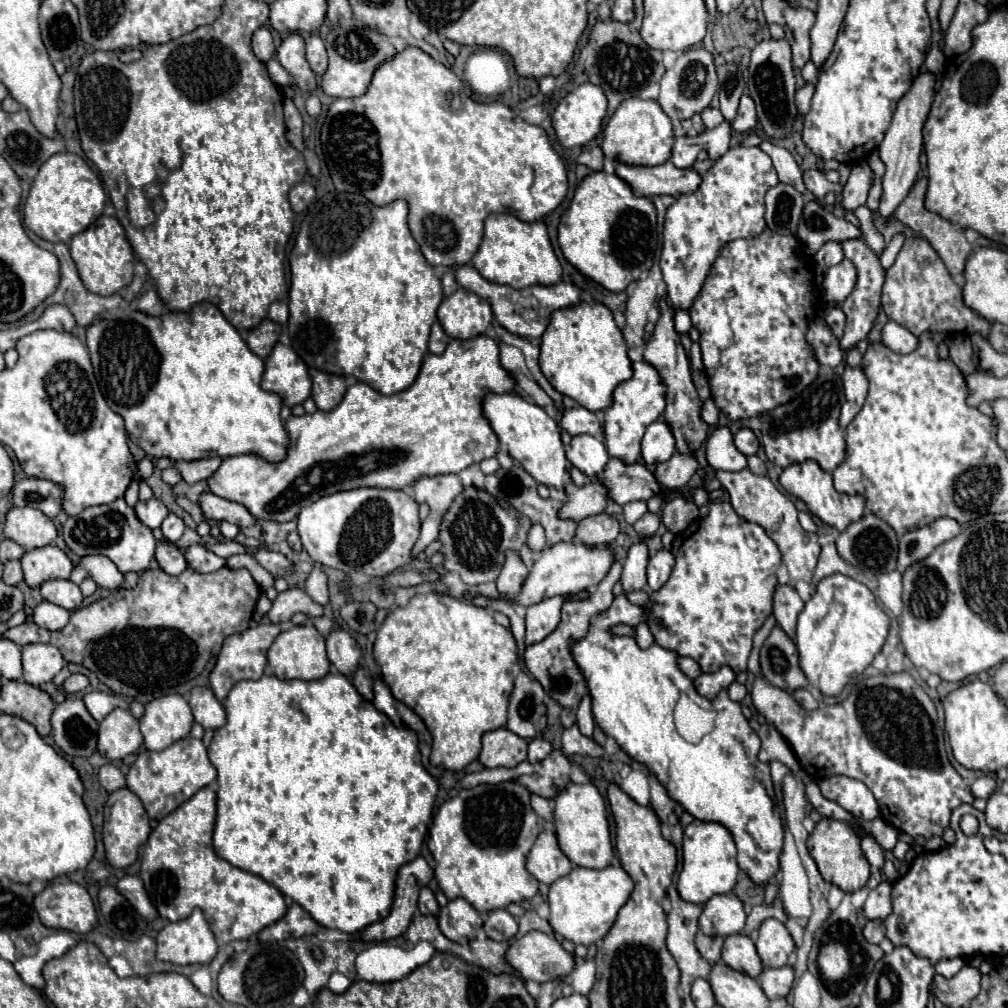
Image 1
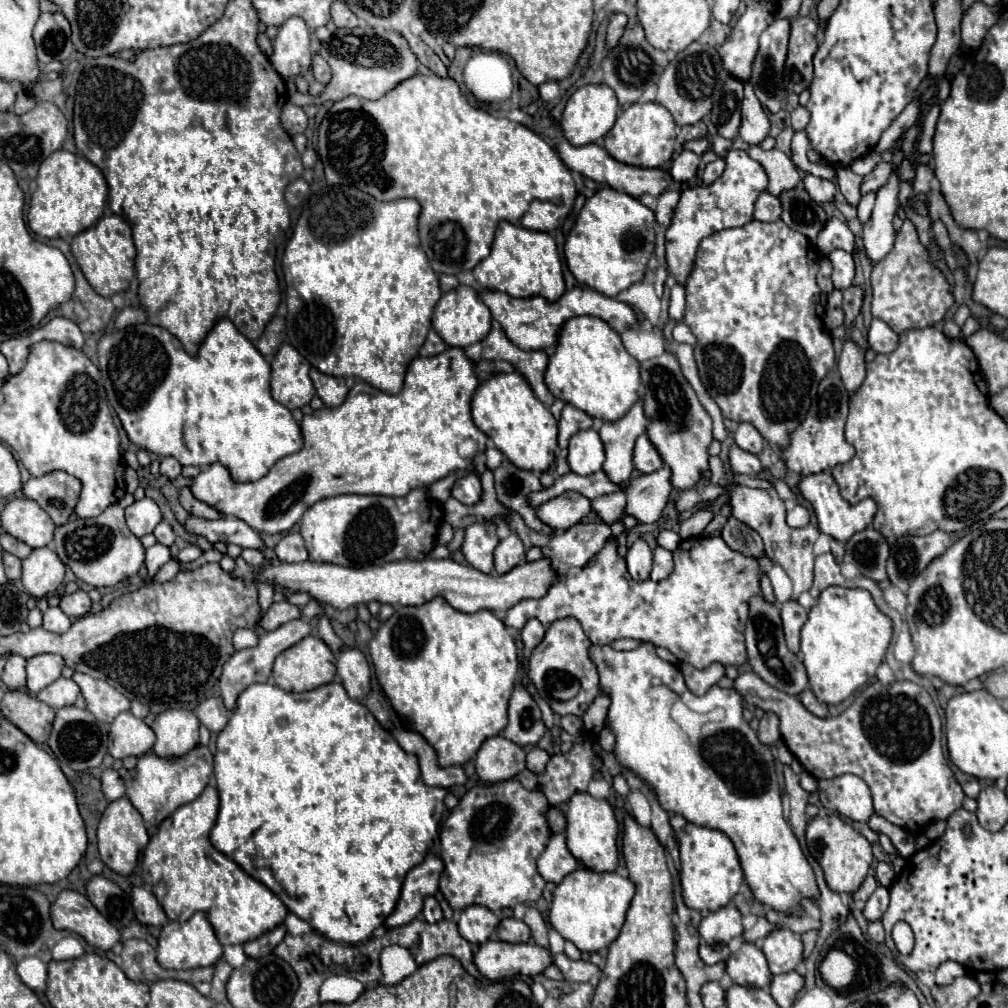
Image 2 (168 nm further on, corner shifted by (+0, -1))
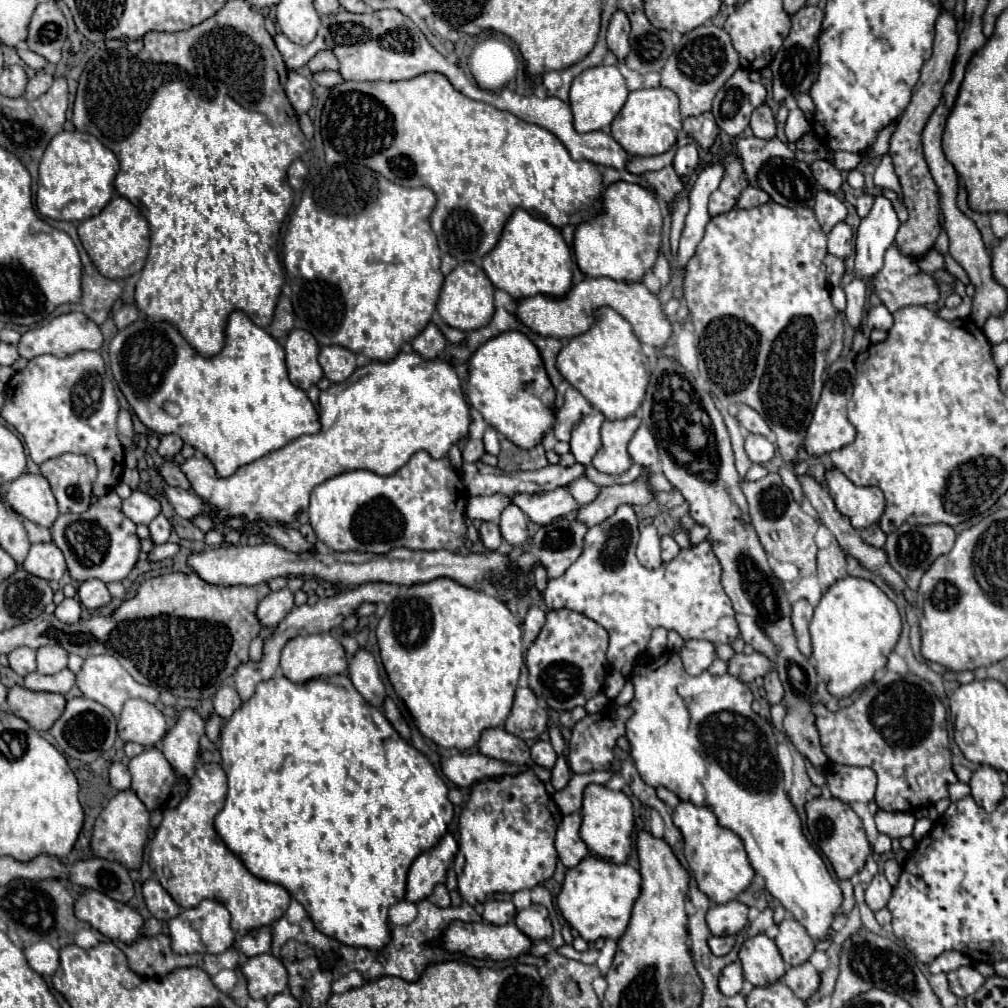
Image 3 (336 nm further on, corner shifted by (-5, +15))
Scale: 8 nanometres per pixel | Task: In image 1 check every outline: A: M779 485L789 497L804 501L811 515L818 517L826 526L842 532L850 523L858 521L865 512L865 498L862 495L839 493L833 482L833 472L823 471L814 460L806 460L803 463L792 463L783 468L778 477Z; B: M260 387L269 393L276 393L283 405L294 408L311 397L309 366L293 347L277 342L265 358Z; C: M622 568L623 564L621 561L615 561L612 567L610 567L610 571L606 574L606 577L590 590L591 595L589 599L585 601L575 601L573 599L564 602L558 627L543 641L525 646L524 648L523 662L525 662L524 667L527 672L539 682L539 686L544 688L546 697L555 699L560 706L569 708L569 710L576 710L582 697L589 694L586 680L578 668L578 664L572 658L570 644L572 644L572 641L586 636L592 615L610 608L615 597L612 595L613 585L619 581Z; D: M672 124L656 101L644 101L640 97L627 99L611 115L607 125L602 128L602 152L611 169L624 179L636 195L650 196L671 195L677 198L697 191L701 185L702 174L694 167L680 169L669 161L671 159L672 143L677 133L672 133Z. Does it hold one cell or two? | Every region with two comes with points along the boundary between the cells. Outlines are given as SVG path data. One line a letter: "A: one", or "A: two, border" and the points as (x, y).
A: one
B: one
C: one
D: two, border (668, 160), (655, 165), (633, 165), (616, 161), (611, 164)

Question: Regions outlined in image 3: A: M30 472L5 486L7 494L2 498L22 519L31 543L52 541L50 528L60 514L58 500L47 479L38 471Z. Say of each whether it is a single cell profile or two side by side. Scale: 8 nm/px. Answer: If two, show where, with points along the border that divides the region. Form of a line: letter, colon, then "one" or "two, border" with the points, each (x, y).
A: two, border (22, 519), (26, 518), (49, 529)

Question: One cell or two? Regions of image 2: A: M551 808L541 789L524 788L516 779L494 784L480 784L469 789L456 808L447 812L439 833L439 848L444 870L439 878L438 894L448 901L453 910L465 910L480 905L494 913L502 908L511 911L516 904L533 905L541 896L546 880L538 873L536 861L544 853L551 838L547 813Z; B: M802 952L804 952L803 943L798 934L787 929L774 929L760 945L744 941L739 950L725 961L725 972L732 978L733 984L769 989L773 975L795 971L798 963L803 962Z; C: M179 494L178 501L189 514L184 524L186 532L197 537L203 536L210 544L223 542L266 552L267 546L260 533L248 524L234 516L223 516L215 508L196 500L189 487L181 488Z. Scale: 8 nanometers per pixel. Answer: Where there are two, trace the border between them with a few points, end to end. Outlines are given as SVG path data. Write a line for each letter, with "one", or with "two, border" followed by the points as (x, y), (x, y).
A: one
B: two, border (760, 945), (760, 949), (767, 961), (767, 966), (773, 974)
C: two, border (189, 515), (197, 515), (207, 519), (223, 516)

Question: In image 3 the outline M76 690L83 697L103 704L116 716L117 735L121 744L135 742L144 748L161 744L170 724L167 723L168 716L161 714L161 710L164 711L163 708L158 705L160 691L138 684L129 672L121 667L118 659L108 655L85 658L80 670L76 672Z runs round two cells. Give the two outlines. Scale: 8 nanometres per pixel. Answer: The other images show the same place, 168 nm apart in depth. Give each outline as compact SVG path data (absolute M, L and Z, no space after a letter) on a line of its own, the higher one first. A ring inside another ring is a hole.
M108 655L88 656L82 661L80 670L76 672L76 690L83 697L95 700L95 702L99 702L109 708L109 711L116 718L120 715L124 702L127 699L138 698L158 704L158 699L160 698L160 691L144 684L138 684L129 675L129 672L121 667L118 659Z
M127 699L117 717L117 735L121 744L135 742L154 747L161 744L170 724L168 716L161 714L161 706L142 699Z

